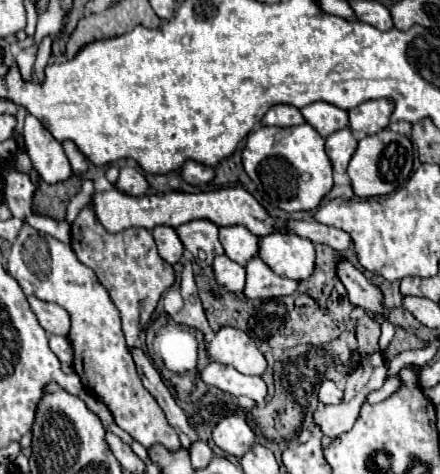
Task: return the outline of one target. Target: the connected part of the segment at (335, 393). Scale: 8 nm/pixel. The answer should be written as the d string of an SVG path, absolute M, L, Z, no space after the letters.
M326 379L326 381L320 385L318 397L320 397L326 405L336 405L336 403L342 401L342 389L340 389L334 381Z

